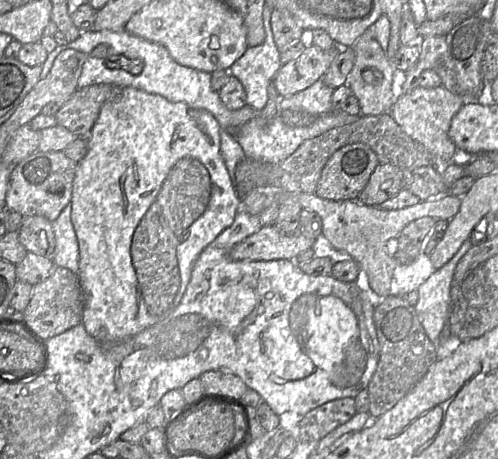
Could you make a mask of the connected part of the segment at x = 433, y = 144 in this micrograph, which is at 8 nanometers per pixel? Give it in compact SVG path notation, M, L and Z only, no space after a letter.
M442 85L435 88L416 87L412 90L403 92L397 99L394 98L394 102L389 110L389 114L410 138L417 141L419 144L423 145L433 155L433 165L430 165L430 166L434 166L435 169L441 174L441 172L444 171L444 169L447 168L452 163L461 161L464 164L465 156L477 155L477 154L460 154L455 144L452 142L452 140L449 138L449 135L448 135L451 120L454 117L454 115L459 111L459 109L463 106L463 104L464 104L464 99L462 98L462 96L458 94L453 94L452 92L444 88Z

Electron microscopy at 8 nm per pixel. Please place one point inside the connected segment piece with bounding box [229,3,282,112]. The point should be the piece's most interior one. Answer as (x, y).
(255, 69)

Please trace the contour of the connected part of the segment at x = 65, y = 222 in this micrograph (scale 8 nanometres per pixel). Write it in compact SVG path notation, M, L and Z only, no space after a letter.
M71 203L67 204L60 215L51 222L55 235L55 250L51 257L56 266L79 272L79 246L71 222Z

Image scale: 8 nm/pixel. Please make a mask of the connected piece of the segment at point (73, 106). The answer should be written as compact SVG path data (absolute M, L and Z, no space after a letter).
M94 84L77 89L76 92L69 98L69 100L59 107L55 115L57 125L66 128L77 138L86 138L95 121L97 120L103 104L109 99L113 87L117 86L110 84Z

